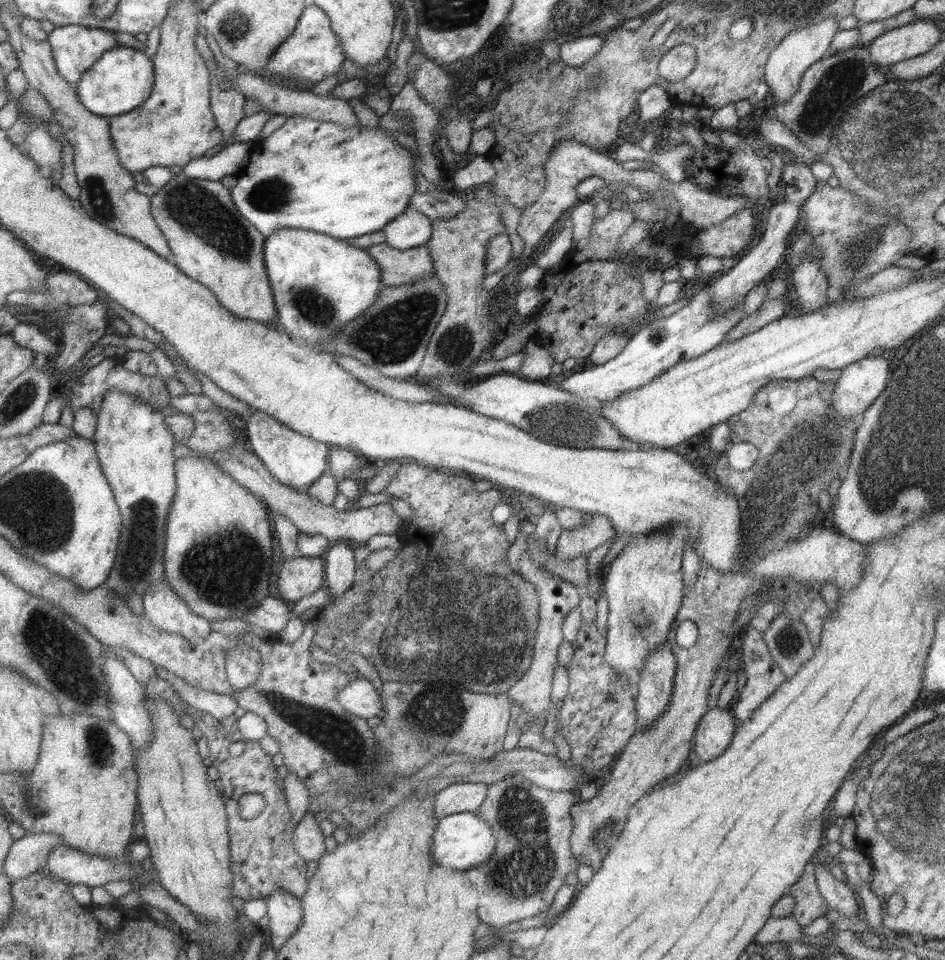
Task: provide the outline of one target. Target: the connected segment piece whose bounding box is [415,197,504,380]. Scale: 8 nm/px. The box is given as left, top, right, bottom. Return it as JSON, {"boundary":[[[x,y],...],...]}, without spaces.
{"boundary":[[[475,197],[468,199],[464,209],[451,219],[430,219],[431,234],[429,240],[424,244],[432,260],[434,274],[440,280],[447,296],[446,308],[440,316],[430,339],[428,340],[424,357],[420,367],[415,373],[415,379],[424,380],[435,375],[453,375],[469,369],[486,346],[493,342],[493,334],[497,332],[497,322],[489,319],[489,304],[491,296],[488,290],[482,288],[484,271],[484,252],[487,241],[493,235],[504,232],[504,226],[500,223],[500,210],[497,204],[492,202],[475,201]]]}

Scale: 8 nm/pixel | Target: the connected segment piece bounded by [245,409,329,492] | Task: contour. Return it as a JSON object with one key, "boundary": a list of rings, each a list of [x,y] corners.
{"boundary":[[[257,409],[245,416],[245,430],[249,450],[255,453],[279,483],[296,488],[297,492],[306,492],[305,488],[326,473],[329,446],[324,442],[300,435]]]}

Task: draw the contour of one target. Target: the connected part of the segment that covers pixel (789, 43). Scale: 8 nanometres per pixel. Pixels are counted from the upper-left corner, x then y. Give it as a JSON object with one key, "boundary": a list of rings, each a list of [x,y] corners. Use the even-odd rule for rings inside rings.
{"boundary":[[[823,18],[819,23],[811,24],[803,30],[787,33],[787,36],[771,51],[764,66],[764,80],[775,99],[775,104],[779,105],[789,101],[797,93],[801,76],[811,64],[818,62],[823,53],[829,49],[829,44],[837,30],[838,24],[835,22],[835,18]]]}

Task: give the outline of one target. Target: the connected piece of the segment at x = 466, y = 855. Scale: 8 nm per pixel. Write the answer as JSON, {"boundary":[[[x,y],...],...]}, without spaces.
{"boundary":[[[458,812],[438,819],[432,834],[430,853],[439,866],[451,867],[455,870],[467,870],[475,864],[487,860],[495,848],[496,838],[491,827],[475,812]]]}

